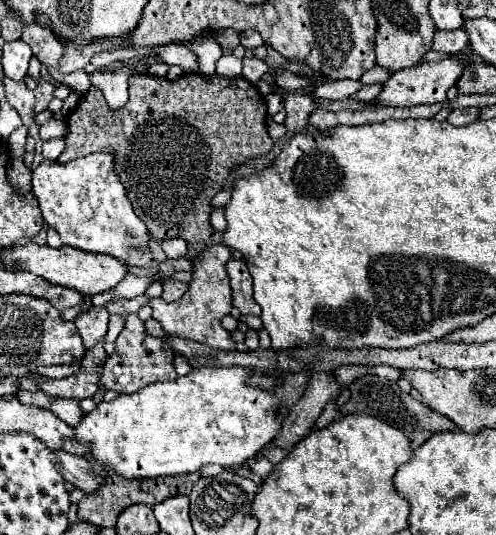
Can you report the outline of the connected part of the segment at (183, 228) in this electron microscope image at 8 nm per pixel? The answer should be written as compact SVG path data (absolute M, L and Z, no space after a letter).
M132 74L128 80L130 100L118 110L110 110L100 88L92 86L76 104L76 108L66 116L68 134L64 136L66 148L58 162L66 164L74 158L88 156L98 146L100 152L110 152L114 156L114 168L120 182L126 188L128 200L134 212L146 224L154 240L184 238L186 242L206 242L212 232L194 232L210 228L210 200L220 192L224 178L230 170L248 158L254 158L272 148L272 138L266 132L266 102L254 84L244 76L200 76L184 74L178 80L158 78L152 74Z

